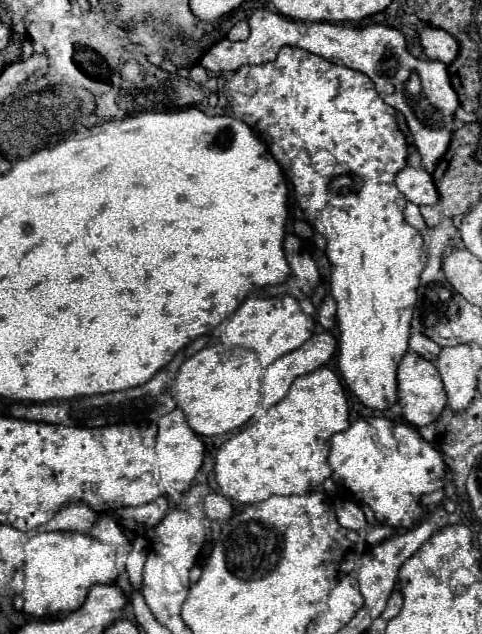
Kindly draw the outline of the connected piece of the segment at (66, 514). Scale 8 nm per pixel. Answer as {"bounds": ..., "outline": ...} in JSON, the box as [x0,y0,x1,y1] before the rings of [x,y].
{"bounds":[36,503,100,533],"outline":[[[72,503],[72,505],[62,507],[52,521],[38,527],[36,531],[40,533],[40,531],[58,531],[58,529],[68,531],[70,529],[70,531],[84,531],[86,533],[98,515],[100,513],[94,511],[92,507],[88,507],[86,503]]]}

